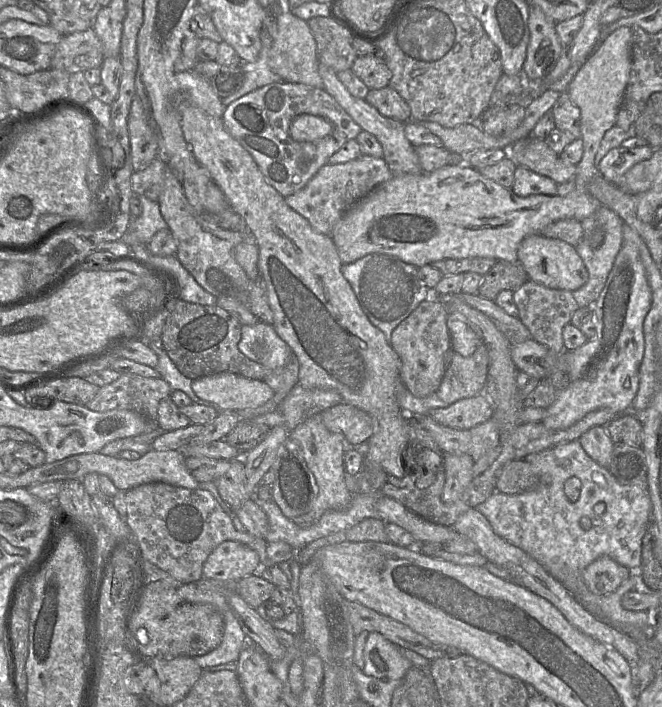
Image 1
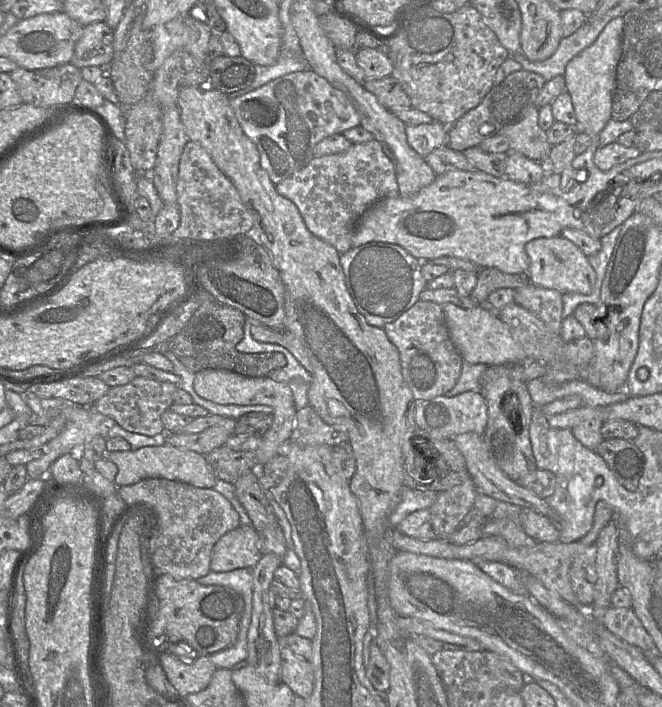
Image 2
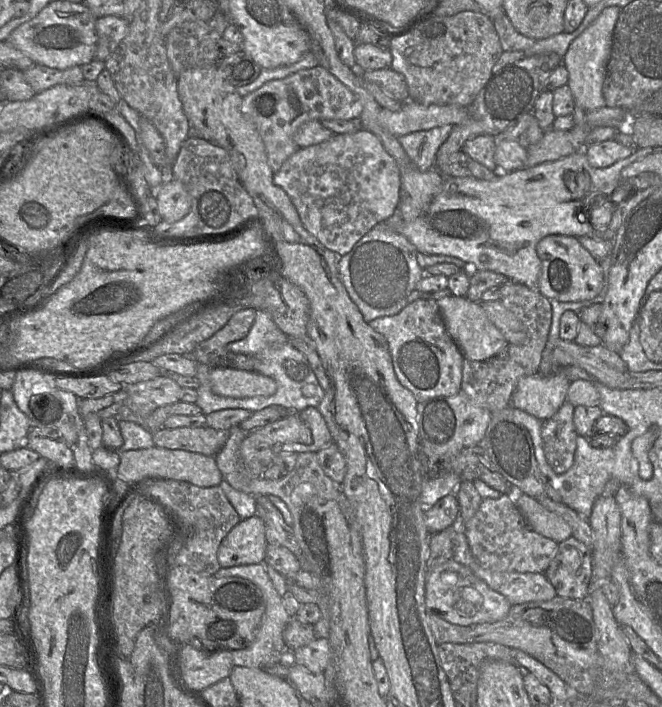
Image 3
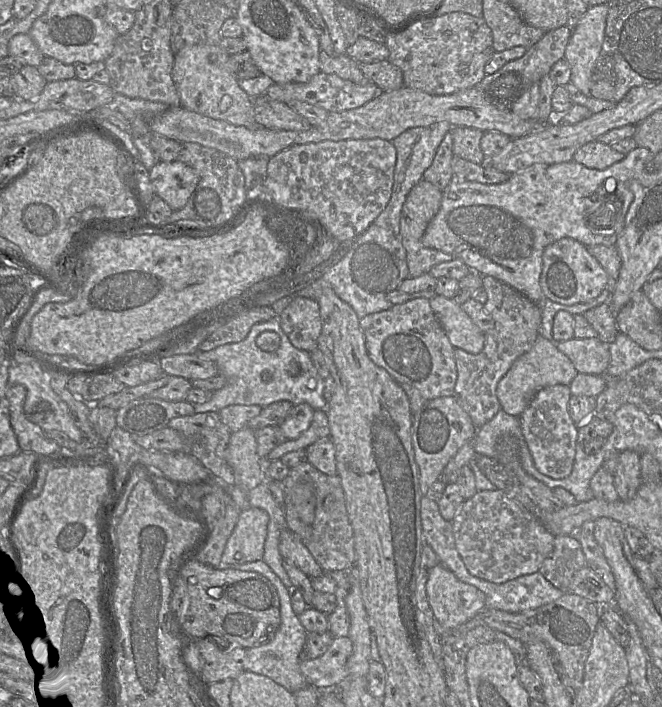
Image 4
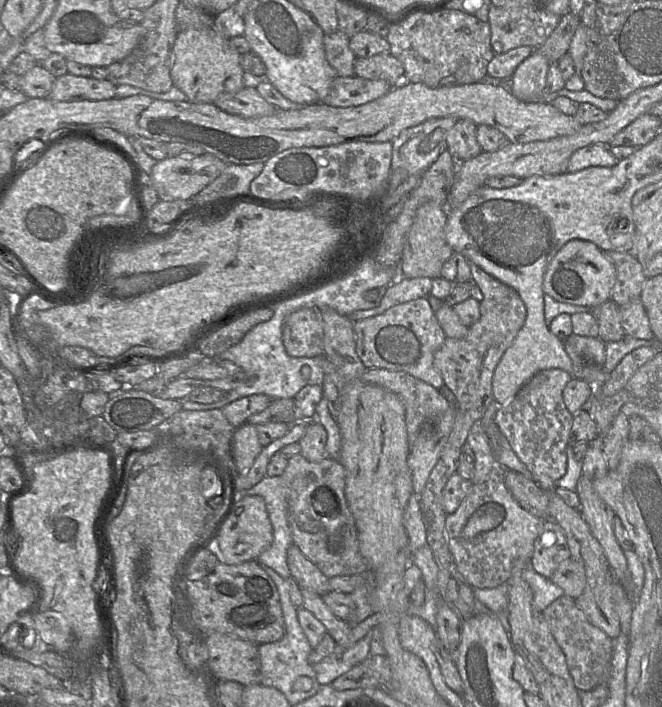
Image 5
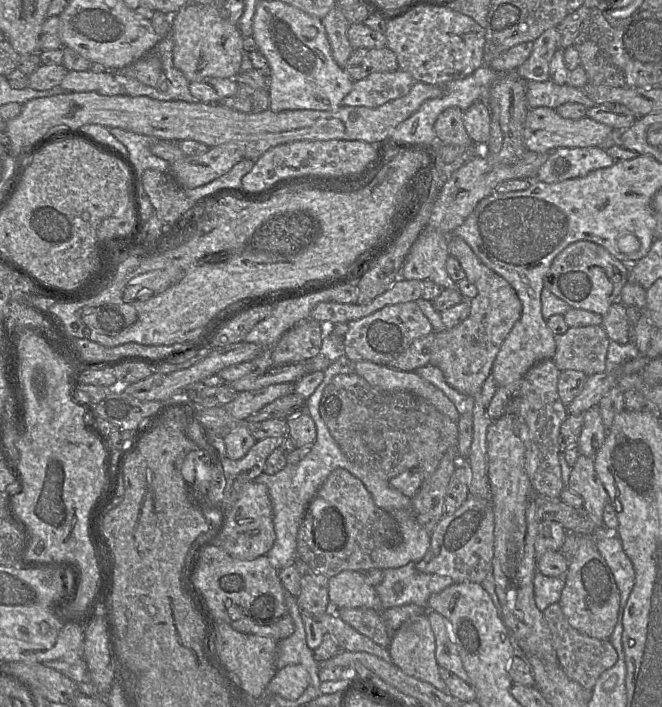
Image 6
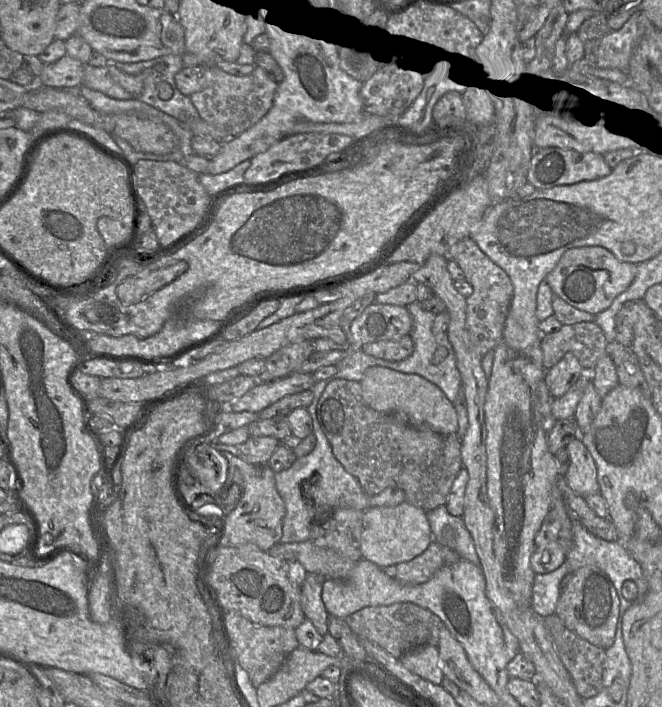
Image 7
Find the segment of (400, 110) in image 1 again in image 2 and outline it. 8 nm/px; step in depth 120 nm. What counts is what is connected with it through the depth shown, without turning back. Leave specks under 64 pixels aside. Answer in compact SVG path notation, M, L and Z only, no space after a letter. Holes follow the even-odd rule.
M391 75L381 79L366 79L363 86L390 111L405 110L412 107L410 97Z

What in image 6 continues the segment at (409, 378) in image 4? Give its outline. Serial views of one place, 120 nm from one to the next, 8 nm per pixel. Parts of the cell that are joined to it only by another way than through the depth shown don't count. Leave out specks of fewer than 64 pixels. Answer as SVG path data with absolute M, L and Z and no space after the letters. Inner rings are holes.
M416 301L387 305L370 315L348 322L343 340L343 354L354 362L367 360L389 365L416 339L433 332L429 319Z

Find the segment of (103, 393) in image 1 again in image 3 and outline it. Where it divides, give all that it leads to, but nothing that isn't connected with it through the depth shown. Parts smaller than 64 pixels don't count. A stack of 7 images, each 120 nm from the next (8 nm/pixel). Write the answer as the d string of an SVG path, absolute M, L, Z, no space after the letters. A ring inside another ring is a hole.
M167 376L123 385L127 398L115 416L118 421L126 420L143 425L143 421L157 408L173 404L181 399L182 387Z

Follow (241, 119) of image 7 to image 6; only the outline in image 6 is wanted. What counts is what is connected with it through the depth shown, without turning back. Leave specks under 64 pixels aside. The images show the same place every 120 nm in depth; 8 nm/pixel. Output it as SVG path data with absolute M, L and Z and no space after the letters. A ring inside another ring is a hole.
M244 83L237 84L233 96L226 97L219 104L243 113L260 113L269 109L269 90L256 89Z

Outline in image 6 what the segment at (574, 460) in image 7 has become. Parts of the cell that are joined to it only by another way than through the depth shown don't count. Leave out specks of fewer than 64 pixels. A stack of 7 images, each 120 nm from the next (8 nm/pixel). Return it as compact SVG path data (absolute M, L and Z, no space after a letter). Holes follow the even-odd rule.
M580 454L572 467L567 488L580 495L591 519L603 527L603 511L609 496L594 466L594 459Z

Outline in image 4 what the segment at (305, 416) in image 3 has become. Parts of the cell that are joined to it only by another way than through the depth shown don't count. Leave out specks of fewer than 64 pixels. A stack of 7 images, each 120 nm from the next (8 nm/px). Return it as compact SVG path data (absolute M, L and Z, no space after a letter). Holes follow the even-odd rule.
M326 409L315 410L309 428L298 438L286 440L284 443L274 448L264 460L264 465L267 462L280 459L288 452L300 449L305 450L316 441L329 437L330 427Z

